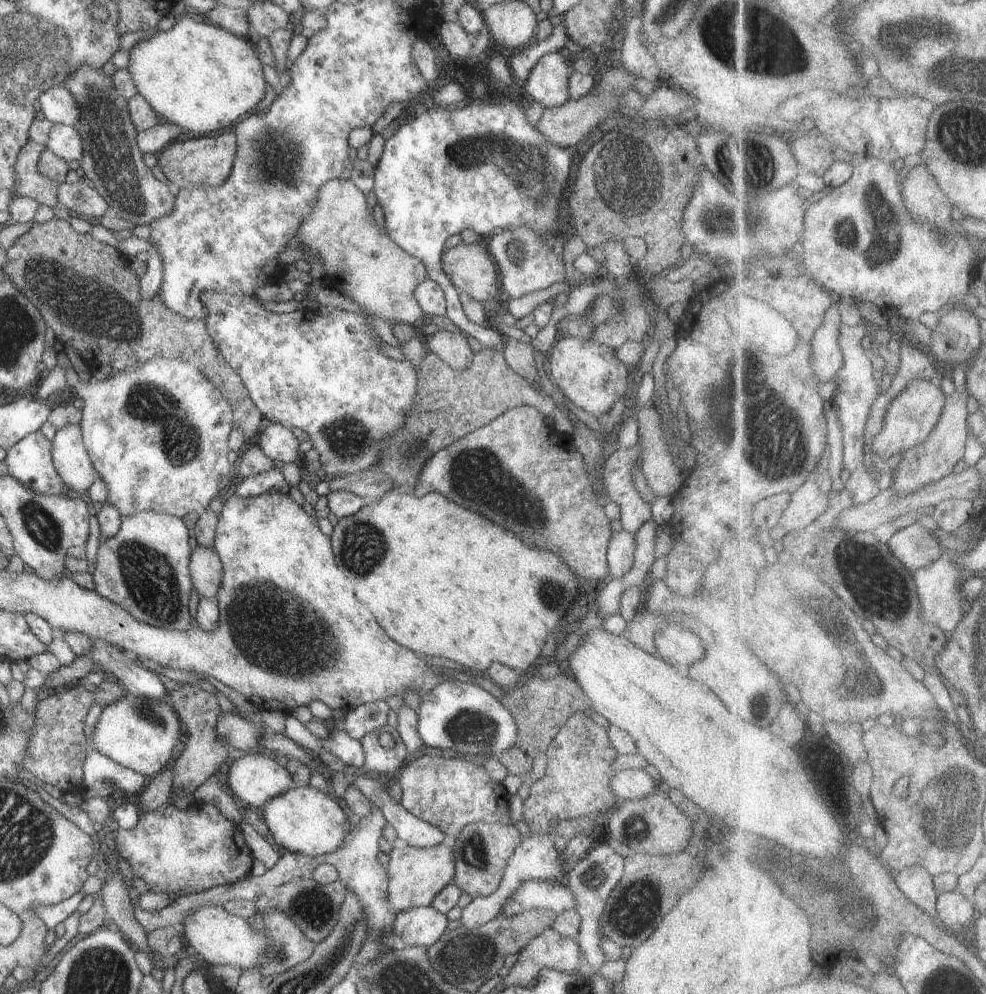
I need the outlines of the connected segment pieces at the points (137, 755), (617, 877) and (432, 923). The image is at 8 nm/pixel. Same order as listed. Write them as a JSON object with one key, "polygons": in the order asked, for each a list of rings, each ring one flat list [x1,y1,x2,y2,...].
{"polygons":[[[126,693,103,708,92,732,91,749,150,778,172,763,177,753,175,742,184,733,180,717,168,698]],[[602,841,593,844,587,856,580,859,563,879,565,884,573,890,577,902,575,910,581,916,579,935,576,937,577,944,581,947,584,961,595,967,607,962,602,949,604,936,601,929,601,916,606,901,623,879,624,873,625,858,612,849,607,841]],[[430,905,396,912,394,934,408,946,431,947,447,929,445,914]]]}

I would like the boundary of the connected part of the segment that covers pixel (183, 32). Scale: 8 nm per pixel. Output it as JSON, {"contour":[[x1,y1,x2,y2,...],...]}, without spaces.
{"contour":[[184,12,175,17,176,23,167,31,158,31,136,43,130,51,128,72,137,92,144,97,154,112,168,123,178,125,195,136,208,134,236,124,242,116,248,116,264,98,266,79,263,64,258,58,252,38,237,37,226,29,217,27,208,20,196,22]]}

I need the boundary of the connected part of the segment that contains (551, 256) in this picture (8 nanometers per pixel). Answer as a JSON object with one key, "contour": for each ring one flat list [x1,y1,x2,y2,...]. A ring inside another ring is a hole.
{"contour":[[520,227,516,230,501,231,492,237,484,240,487,251,492,260,496,262,499,276,501,278,501,286,504,290,505,298,519,299,521,296,547,289,557,284,562,285,566,278,566,270,564,269,563,260,558,259,552,251,552,241,544,239,537,232]]}

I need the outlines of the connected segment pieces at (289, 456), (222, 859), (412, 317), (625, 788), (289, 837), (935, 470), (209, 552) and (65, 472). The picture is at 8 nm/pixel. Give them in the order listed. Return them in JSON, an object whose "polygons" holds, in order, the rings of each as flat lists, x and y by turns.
{"polygons":[[[269,423,260,431,257,445,274,462,294,463,301,443,292,429,280,423]],[[206,803,185,808,166,804,159,806,155,811,138,812,138,815,139,821,136,827,118,829,117,852,130,863,134,876,140,877,149,884,149,892,184,896,218,885,232,885,250,874,254,860,253,854,246,846,239,825,226,819,218,807]],[[332,179,320,187,317,200,311,213,302,221,295,236,299,236,303,246,307,246,322,262,326,274,322,278,325,286,337,290,340,294,352,298,364,307,368,314,390,323,408,323,414,325,424,315,416,302,414,289,427,279,424,264,405,250,402,250,385,232,376,226,372,213,366,204,366,195,351,181]],[[626,769,623,772,629,773,631,779,616,773,611,780,611,789,617,794,620,802,652,795,661,787,646,769]],[[311,786,288,789,265,802,255,814,264,818,278,846,312,858,341,847,344,837,353,828,336,799]],[[957,388,954,394,948,397,942,420,936,425,932,436,926,442,922,442,920,446,916,446,904,454,904,460,894,474,894,478,896,478,894,488,900,496,914,494,914,492,922,490,924,486,950,476,956,470,956,466,964,460,964,456,967,456,968,428,970,428,968,426,968,418,970,418,968,400,970,400,970,392,964,394]],[[198,545,191,552,189,571,194,590,199,597,216,602,223,575,223,564,218,553,213,548,207,549]],[[69,424,57,429,51,445,53,463,62,480,72,490,89,490,99,476,84,446,80,425]]]}

